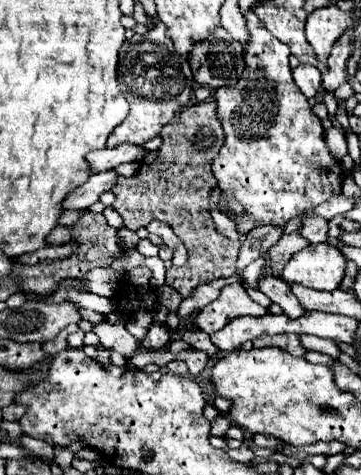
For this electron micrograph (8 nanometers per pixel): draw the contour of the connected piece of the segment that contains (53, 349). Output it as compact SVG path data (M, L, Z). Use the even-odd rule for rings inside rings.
M70 324L61 330L58 335L50 341L45 342L43 349L47 355L56 355L68 348L67 337L79 330L77 324Z

